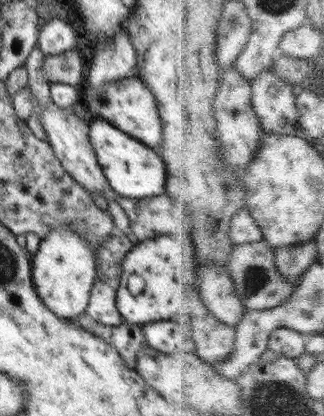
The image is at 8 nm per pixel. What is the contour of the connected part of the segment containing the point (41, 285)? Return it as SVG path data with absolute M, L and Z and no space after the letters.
M59 225L41 240L38 251L32 256L31 275L38 297L52 313L70 321L86 313L96 281L95 259L85 235L73 225Z

